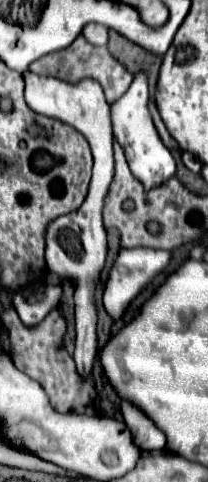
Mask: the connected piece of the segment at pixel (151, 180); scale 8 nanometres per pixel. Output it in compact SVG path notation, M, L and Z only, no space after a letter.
M137 71L129 91L119 101L115 101L115 105L111 105L111 119L113 119L115 139L125 151L131 173L143 183L145 189L153 189L153 187L159 187L161 183L169 181L175 175L175 159L169 153L169 149L163 145L163 141L151 121L147 101L149 101L147 73Z

